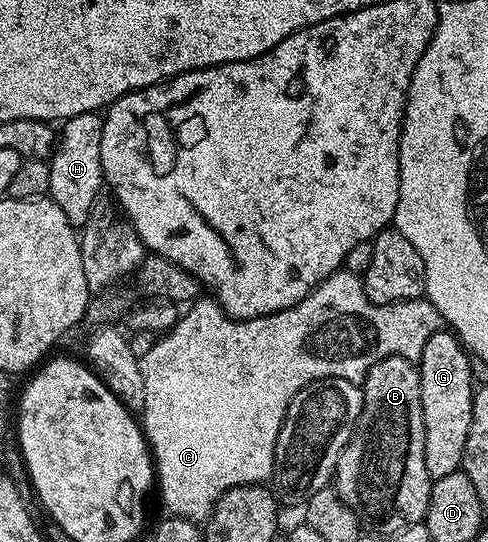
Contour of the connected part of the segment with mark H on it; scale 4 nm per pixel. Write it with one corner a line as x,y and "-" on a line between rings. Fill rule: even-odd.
89,111
65,120
60,127
60,138
57,140
54,154
50,156
50,194
56,205
64,212
64,217
75,227
81,229
92,213
92,205
99,202
98,190
103,190
104,176
100,161
100,133
103,116

